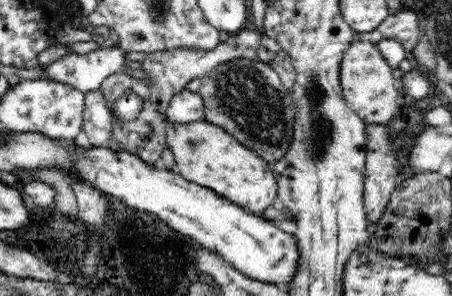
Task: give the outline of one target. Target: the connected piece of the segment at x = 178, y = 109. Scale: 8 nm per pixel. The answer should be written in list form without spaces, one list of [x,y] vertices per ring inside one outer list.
[[[184,88],[172,97],[164,115],[165,120],[175,126],[204,121],[203,100],[199,93]]]

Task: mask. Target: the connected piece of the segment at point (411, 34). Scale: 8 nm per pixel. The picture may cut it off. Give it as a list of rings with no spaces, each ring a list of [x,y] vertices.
[[[401,8],[388,16],[376,30],[364,32],[364,34],[356,32],[355,36],[374,44],[382,39],[396,39],[409,51],[420,40],[418,16],[411,10]]]

